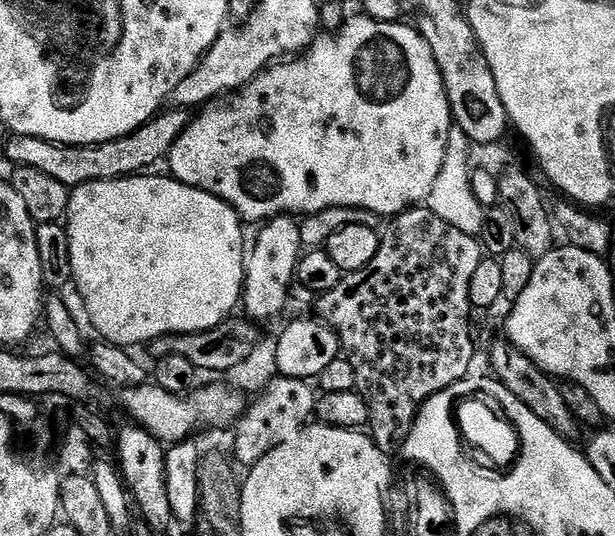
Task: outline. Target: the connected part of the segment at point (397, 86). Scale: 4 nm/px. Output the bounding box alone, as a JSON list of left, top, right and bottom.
[166,44,454,222]

